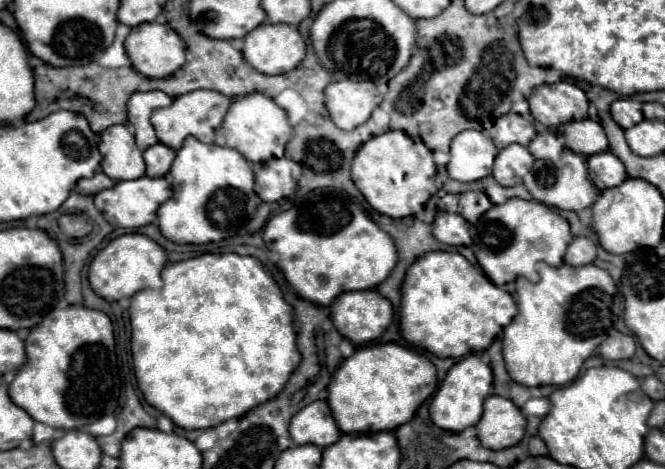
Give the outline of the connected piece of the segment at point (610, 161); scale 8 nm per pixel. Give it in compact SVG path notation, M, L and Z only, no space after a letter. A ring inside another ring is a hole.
M610 151L590 155L588 157L588 171L590 171L590 179L594 181L594 185L600 191L610 189L610 187L618 187L628 177L622 161L618 161L618 157L614 157L614 153L610 153Z

